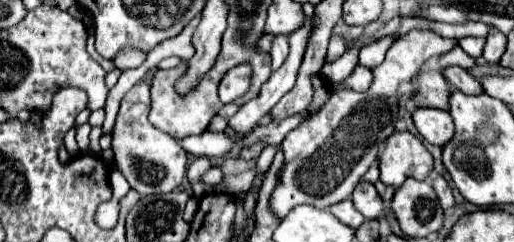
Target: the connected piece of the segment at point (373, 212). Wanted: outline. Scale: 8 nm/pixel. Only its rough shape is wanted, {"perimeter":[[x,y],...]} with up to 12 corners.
{"perimeter":[[371,183],[351,195],[365,219],[383,219],[383,201]]}

